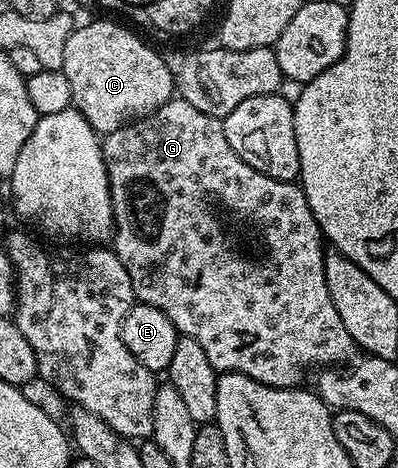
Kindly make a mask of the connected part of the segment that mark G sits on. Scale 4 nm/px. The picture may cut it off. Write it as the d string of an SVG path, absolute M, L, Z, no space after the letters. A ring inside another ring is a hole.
M180 98L168 100L163 106L159 106L159 110L144 116L142 120L134 120L131 124L124 124L119 130L104 133L101 149L107 166L113 207L111 248L116 252L119 262L123 262L127 274L131 274L134 297L142 304L155 306L155 310L163 310L163 314L171 318L180 335L195 338L195 342L203 346L203 354L207 354L211 366L217 373L238 372L247 374L247 378L255 378L255 382L263 382L272 388L295 388L302 383L301 379L304 378L308 368L317 370L322 366L341 366L354 355L352 352L355 352L355 345L351 334L347 334L347 326L343 326L343 318L339 318L339 310L335 310L335 302L331 302L331 293L327 290L327 274L324 273L327 241L321 235L319 222L315 222L315 214L311 214L311 206L300 183L276 180L267 174L259 174L259 170L247 166L247 162L243 162L243 158L239 158L239 154L231 150L231 142L227 142L224 123L211 114L203 114L203 110L191 106L191 102ZM216 204L226 208L239 223L250 224L255 231L261 232L261 264L248 260L243 253L233 249L228 234L221 229Z

